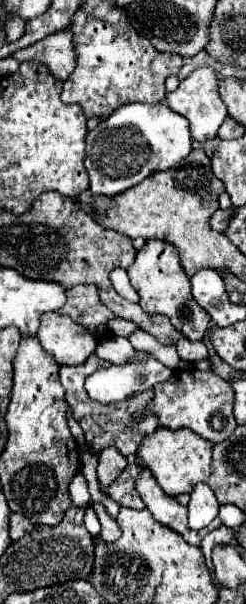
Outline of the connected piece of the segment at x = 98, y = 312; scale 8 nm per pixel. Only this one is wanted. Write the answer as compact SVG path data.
M81 284L67 290L67 304L59 310L61 314L69 316L73 322L85 326L95 336L109 330L107 320L115 318L105 304L101 304L99 292L95 284Z

